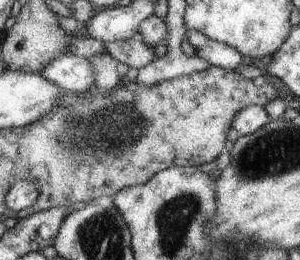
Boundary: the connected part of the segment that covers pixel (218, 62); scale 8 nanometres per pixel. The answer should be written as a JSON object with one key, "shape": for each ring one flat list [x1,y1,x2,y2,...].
{"shape":[[188,29,185,33,185,37,192,47,194,47,195,55,206,59,211,66,236,71,236,69,240,69,242,65,250,62,244,59,243,55,238,53,233,47,210,39,203,33,200,33,200,31,196,31,196,29]]}

